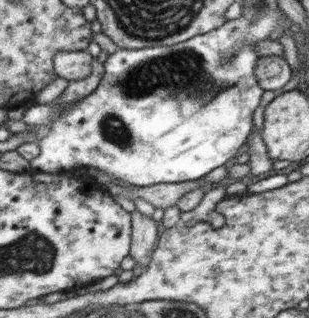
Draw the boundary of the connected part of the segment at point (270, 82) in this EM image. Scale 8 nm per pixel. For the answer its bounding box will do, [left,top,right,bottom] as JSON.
[254,56,291,91]

